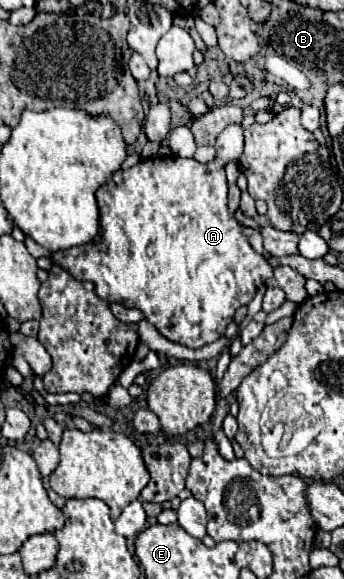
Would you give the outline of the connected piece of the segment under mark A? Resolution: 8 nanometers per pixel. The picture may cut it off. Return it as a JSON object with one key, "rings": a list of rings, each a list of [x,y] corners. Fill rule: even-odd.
{"rings":[[[229,125],[221,131],[214,146],[218,149],[215,159],[209,163],[169,155],[163,159],[153,157],[139,161],[127,171],[115,171],[113,177],[97,191],[101,211],[99,219],[103,227],[101,241],[51,253],[51,259],[59,267],[67,269],[75,279],[91,281],[101,299],[141,309],[147,321],[163,337],[191,349],[201,349],[203,345],[219,339],[233,321],[235,311],[241,305],[247,305],[257,287],[273,275],[269,261],[253,251],[243,237],[239,223],[227,209],[225,165],[229,161],[237,161],[243,153],[243,127]]]}

